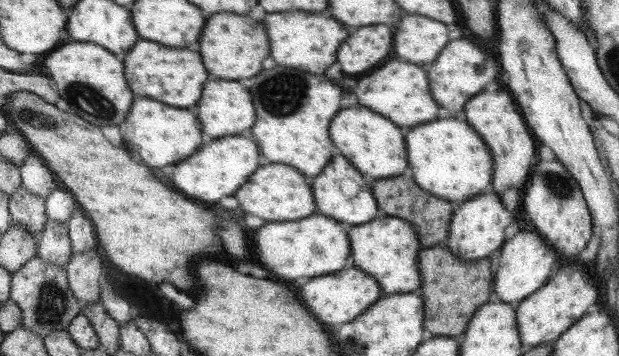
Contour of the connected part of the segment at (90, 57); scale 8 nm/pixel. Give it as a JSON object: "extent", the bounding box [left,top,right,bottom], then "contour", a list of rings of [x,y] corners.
{"extent":[43,43,133,126],"contour":[[[64,43],[57,51],[52,51],[43,65],[49,69],[49,77],[55,81],[59,95],[83,113],[83,119],[96,126],[123,123],[131,109],[133,93],[123,77],[123,63],[107,48],[97,43]]]}

